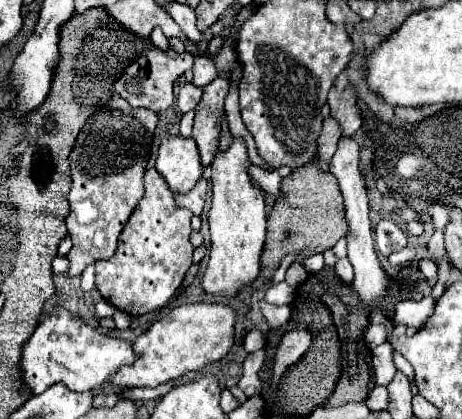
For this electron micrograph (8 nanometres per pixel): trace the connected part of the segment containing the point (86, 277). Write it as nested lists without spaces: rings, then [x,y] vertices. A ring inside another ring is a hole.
[[[87,266],[81,274],[81,290],[89,292],[95,286],[95,266]]]

